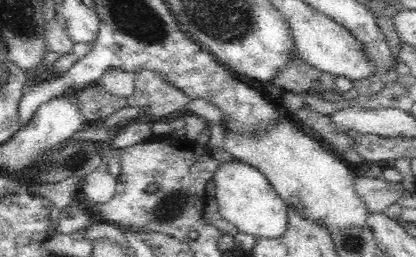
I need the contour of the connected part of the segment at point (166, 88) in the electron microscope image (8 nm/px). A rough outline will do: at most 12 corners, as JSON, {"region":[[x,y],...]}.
{"region":[[149,69],[125,99],[156,117],[185,109],[183,91]]}

